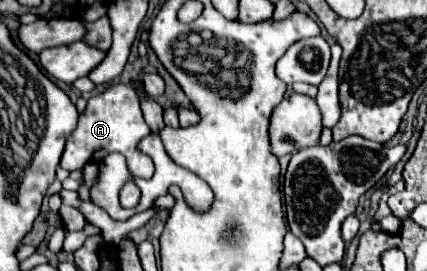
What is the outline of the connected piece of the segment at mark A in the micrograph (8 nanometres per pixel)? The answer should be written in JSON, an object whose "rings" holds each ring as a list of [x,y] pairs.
{"rings":[[[129,84],[109,86],[103,94],[93,96],[87,102],[85,112],[79,116],[77,128],[69,134],[59,166],[67,170],[77,170],[77,168],[83,168],[87,162],[95,162],[95,160],[105,158],[111,152],[119,152],[125,156],[128,169],[133,177],[151,178],[155,170],[153,162],[149,156],[137,150],[139,140],[145,138],[147,134],[149,134],[149,126],[143,120],[141,104],[139,104],[135,90]]]}

